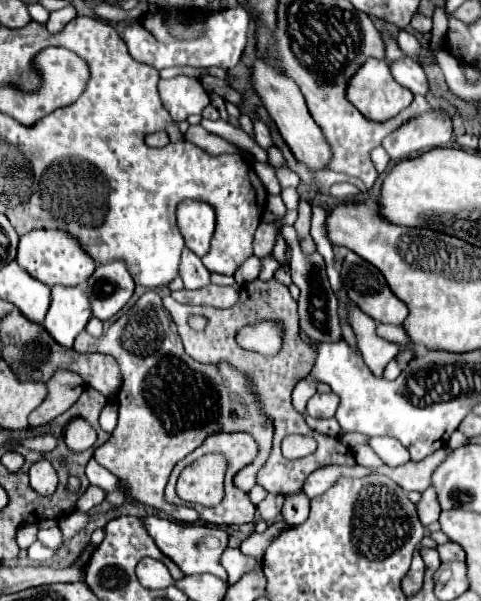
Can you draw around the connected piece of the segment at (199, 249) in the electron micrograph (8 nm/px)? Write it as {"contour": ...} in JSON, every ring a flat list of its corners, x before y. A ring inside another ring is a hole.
{"contour":[[187,199,177,207,177,225,185,237,185,245,199,257,209,253,215,231,215,209,209,203]]}

